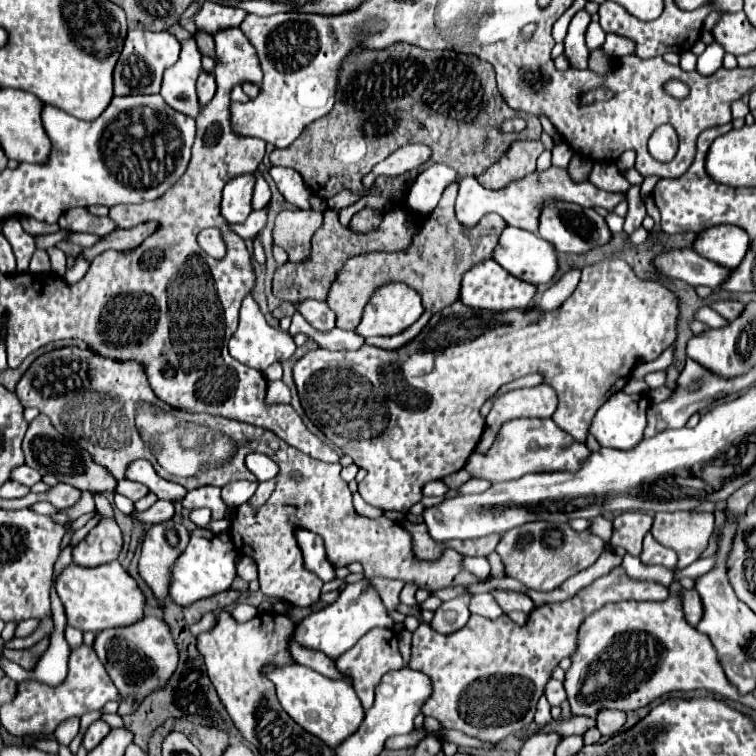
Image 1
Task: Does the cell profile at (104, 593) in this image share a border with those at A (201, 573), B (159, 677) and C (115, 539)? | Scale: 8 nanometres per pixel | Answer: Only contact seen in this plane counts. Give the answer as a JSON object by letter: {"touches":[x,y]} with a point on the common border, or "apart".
{"A":"apart","B":{"touches":[120,626]},"C":{"touches":[93,566]}}

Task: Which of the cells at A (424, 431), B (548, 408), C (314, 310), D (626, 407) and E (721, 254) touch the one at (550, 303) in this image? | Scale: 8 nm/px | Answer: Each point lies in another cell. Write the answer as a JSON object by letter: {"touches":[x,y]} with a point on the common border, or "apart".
{"A":{"touches":[564,301]},"B":"apart","C":"apart","D":"apart","E":"apart"}

